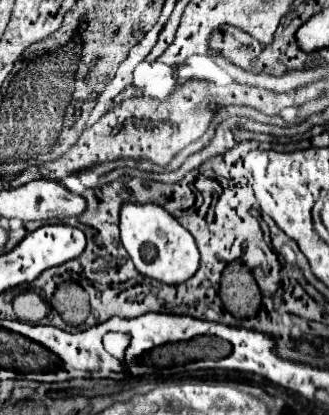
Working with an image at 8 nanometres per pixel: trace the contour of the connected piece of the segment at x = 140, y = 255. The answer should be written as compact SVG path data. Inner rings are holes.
M123 203L119 211L119 231L121 243L127 249L129 257L133 259L139 273L167 283L177 285L187 281L199 269L199 251L195 245L193 235L161 205L155 203Z

